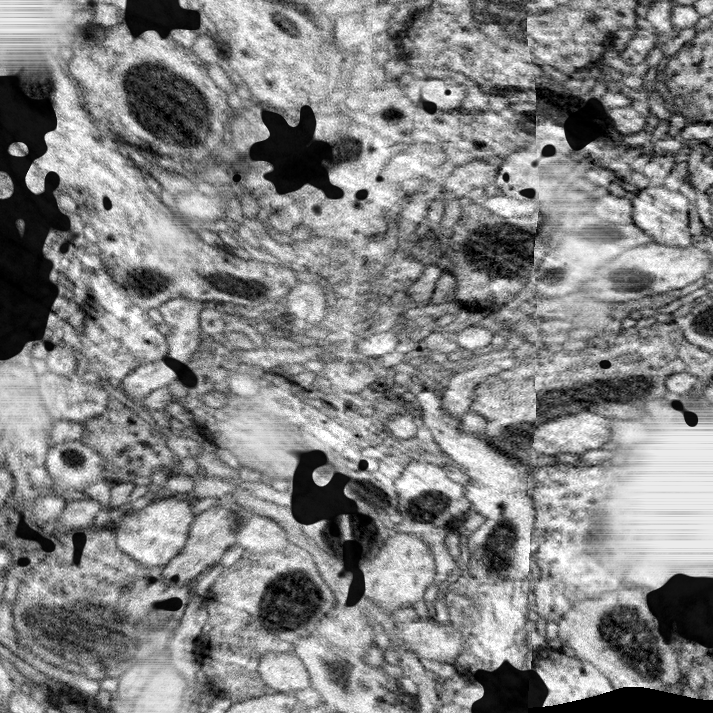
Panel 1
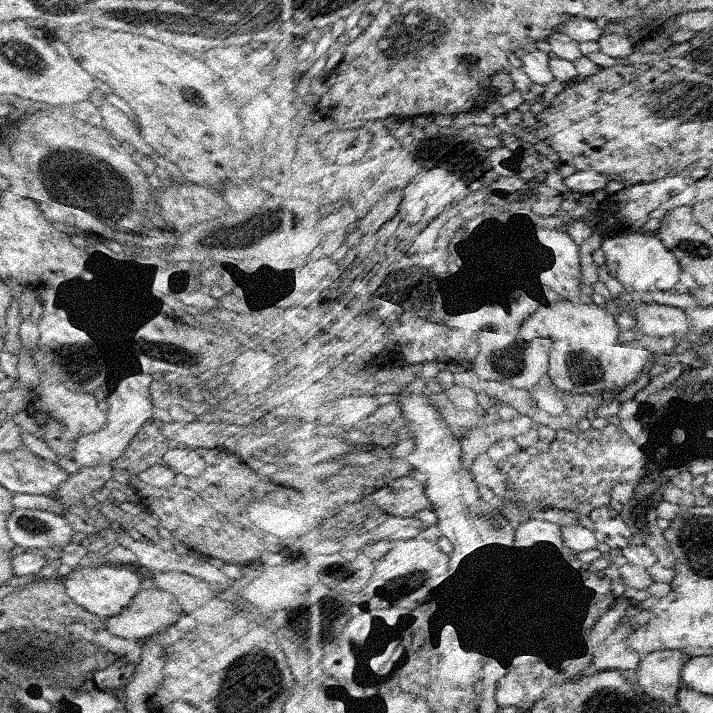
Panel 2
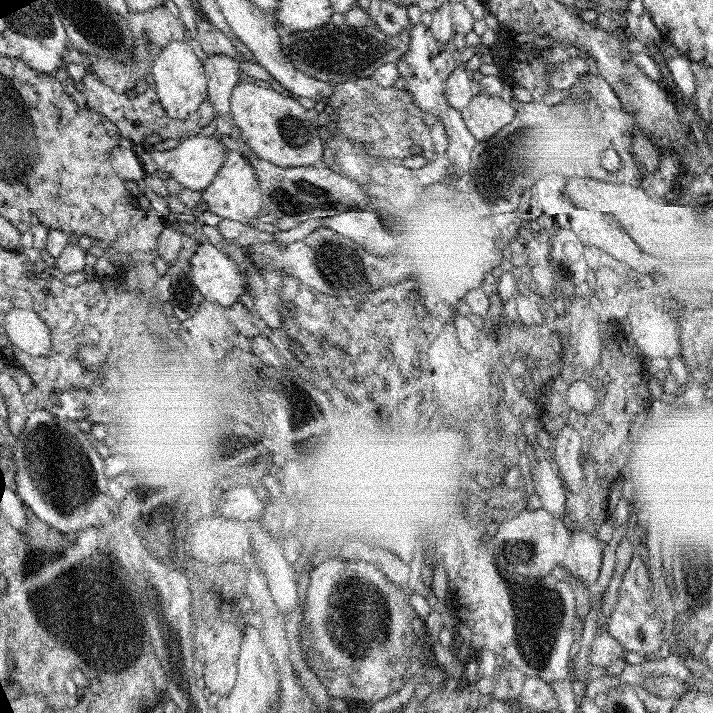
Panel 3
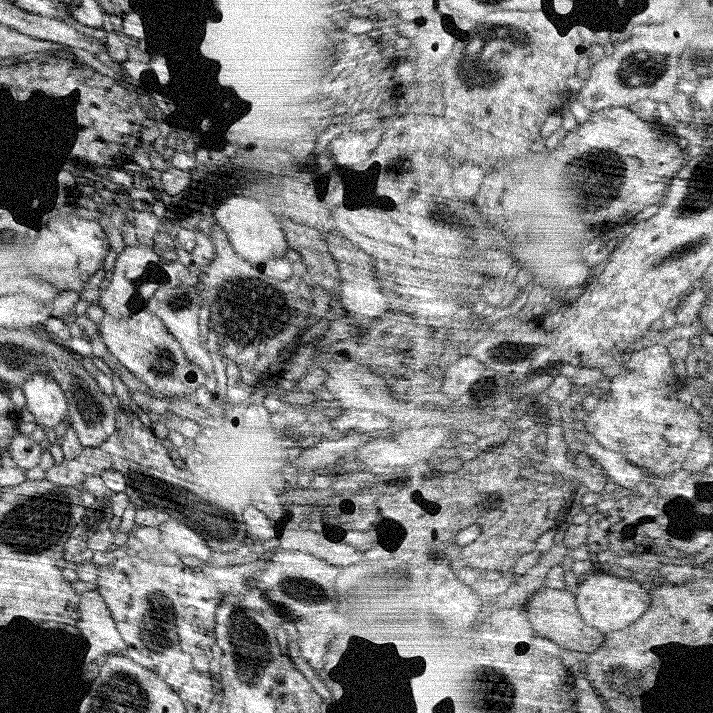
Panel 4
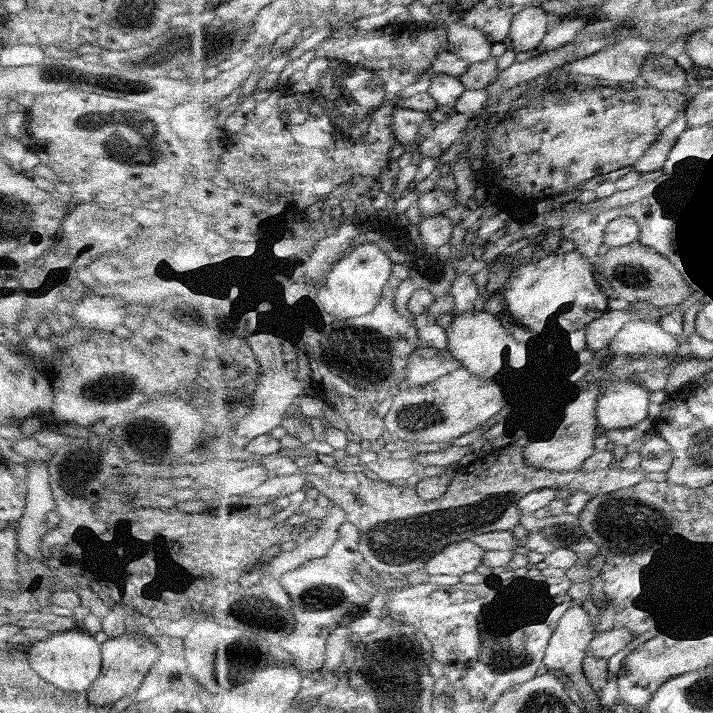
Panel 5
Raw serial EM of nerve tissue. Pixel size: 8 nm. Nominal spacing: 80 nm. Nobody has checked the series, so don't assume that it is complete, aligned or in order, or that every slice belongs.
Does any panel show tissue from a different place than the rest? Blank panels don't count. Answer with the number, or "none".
none

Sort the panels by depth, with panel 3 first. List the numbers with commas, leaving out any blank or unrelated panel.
3, 2, 1, 4, 5

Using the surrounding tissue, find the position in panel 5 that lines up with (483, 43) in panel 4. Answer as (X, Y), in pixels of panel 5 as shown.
(136, 130)

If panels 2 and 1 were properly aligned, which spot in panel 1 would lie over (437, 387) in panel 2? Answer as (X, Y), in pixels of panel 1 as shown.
(452, 327)

